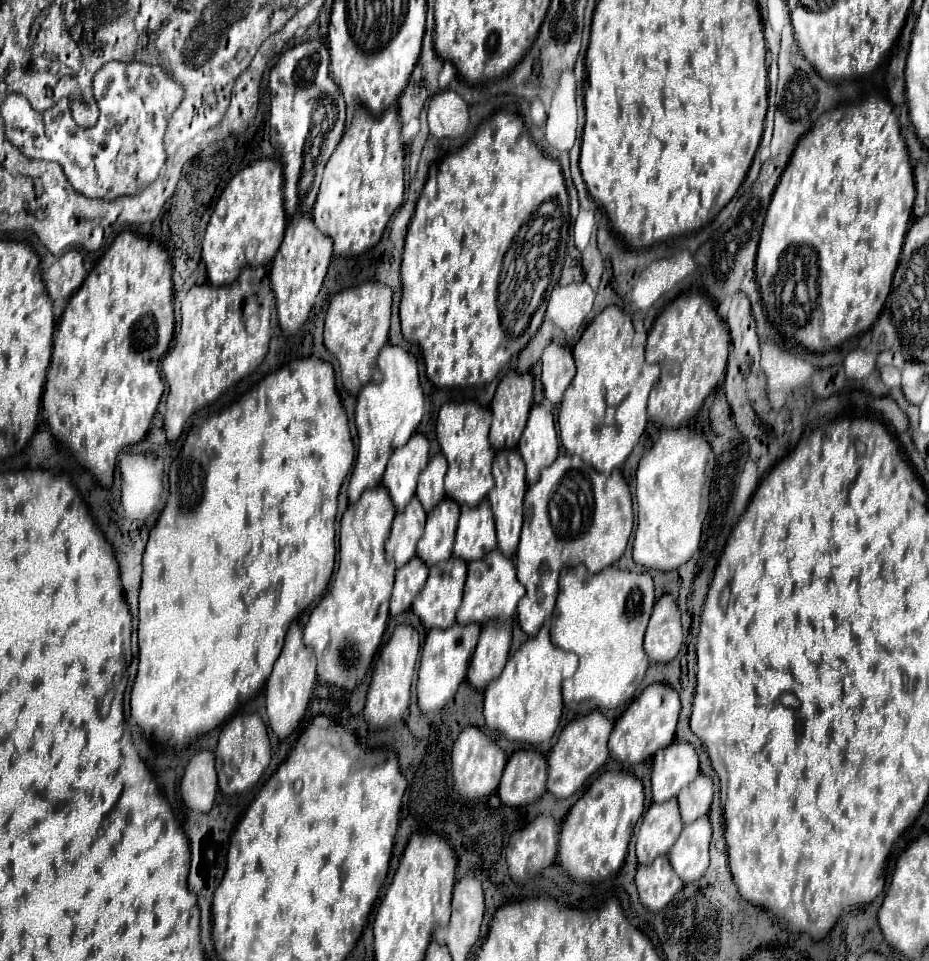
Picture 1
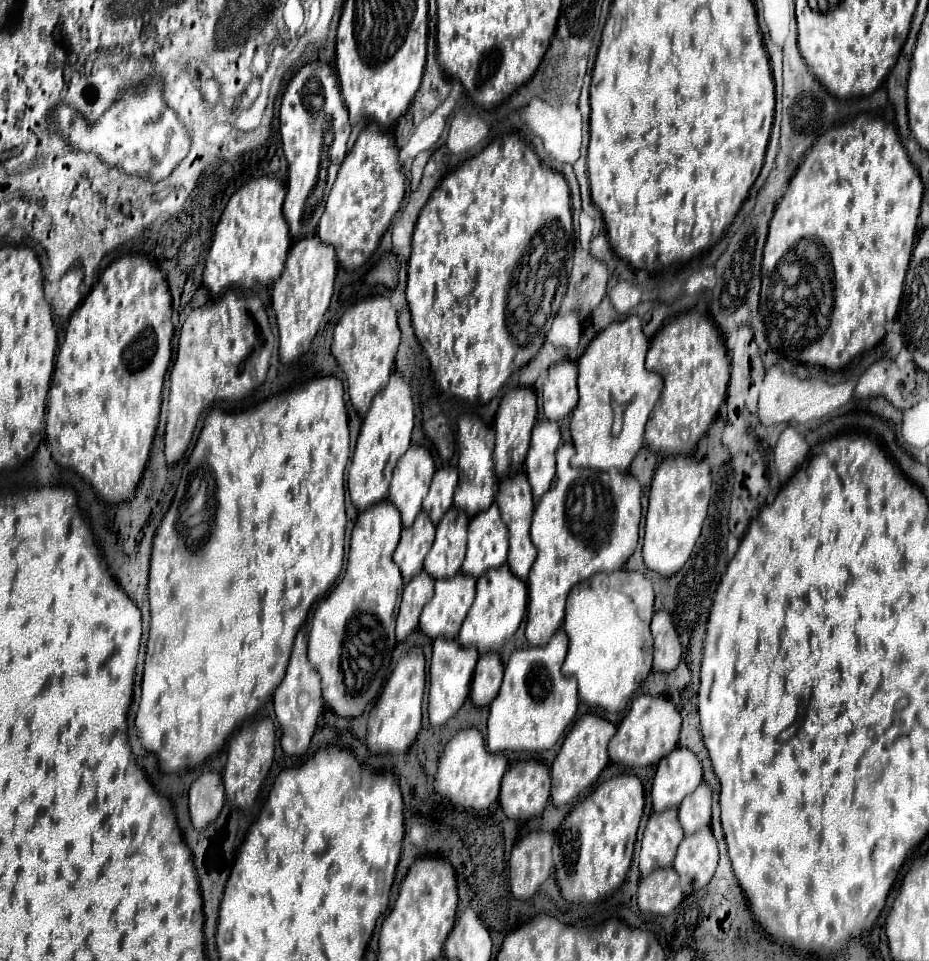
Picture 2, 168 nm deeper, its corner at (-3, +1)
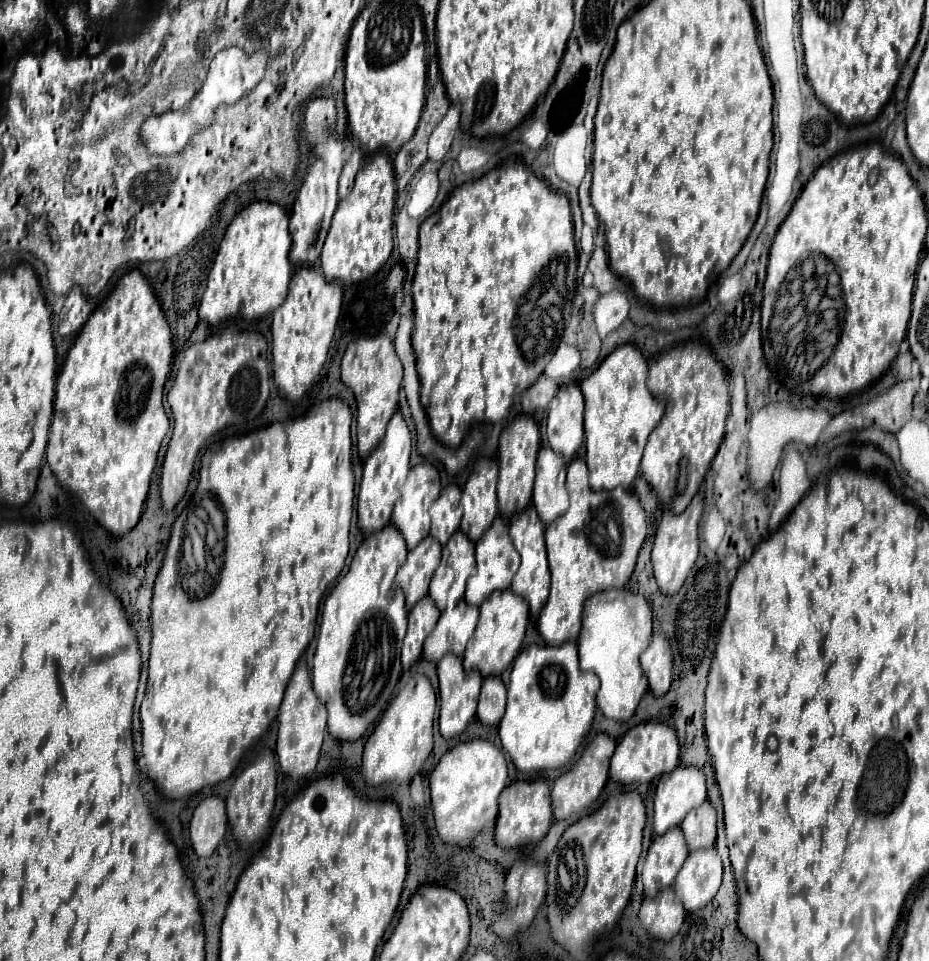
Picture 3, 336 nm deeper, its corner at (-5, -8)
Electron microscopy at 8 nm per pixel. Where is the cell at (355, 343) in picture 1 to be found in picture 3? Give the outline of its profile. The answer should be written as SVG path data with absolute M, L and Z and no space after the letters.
M387 334L377 336L359 336L349 342L343 360L341 360L341 380L353 390L357 398L357 440L359 454L365 458L383 438L385 426L399 402L399 388L403 378L403 366L395 354L393 342Z

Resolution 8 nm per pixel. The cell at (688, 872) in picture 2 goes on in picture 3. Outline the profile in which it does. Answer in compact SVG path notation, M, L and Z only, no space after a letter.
M701 848L701 852L689 852L673 890L677 900L683 902L687 912L699 910L713 900L723 878L721 858L715 848Z

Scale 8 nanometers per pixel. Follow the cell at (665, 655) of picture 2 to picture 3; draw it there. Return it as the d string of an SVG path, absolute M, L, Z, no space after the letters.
M663 632L653 634L649 648L641 654L641 668L649 678L649 690L655 696L663 696L673 680L673 648Z

